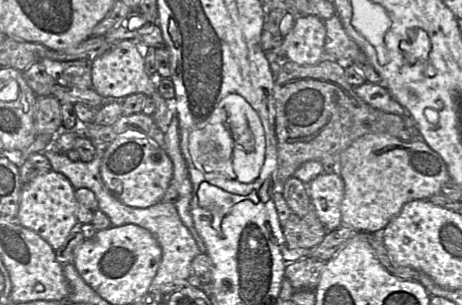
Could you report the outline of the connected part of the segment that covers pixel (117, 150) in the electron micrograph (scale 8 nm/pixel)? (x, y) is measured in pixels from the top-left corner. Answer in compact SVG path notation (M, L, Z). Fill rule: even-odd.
M123 133L108 143L100 174L108 190L123 204L147 208L161 201L173 178L173 164L164 149L142 133Z

